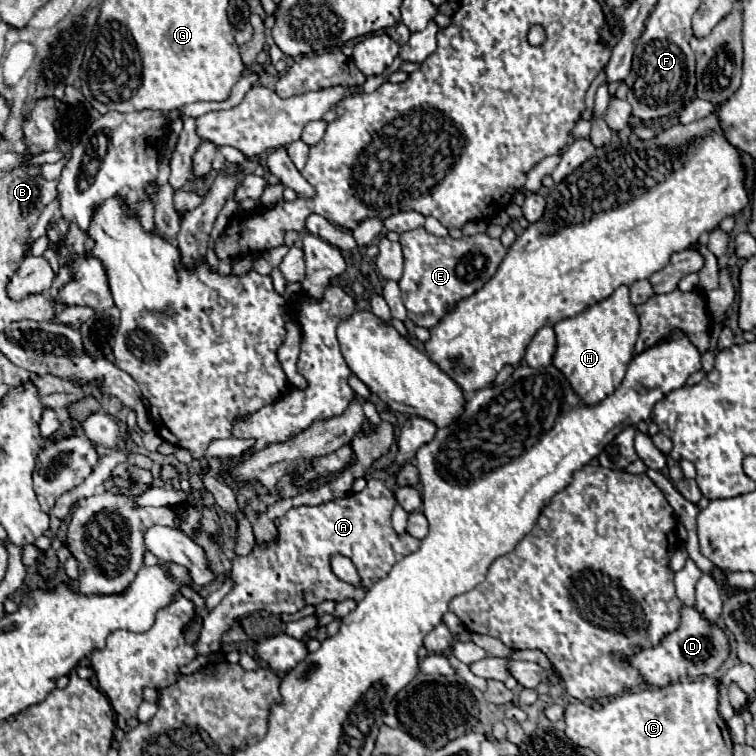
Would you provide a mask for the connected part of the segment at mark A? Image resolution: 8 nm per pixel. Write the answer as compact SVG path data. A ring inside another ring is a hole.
M368 480L362 492L354 492L346 498L334 498L318 506L298 506L276 518L278 540L266 546L254 546L252 554L236 556L232 562L232 582L234 588L228 592L222 602L204 618L200 638L196 642L198 654L212 654L220 650L220 640L230 626L256 610L266 610L272 614L294 614L304 606L320 604L324 600L342 602L352 598L360 602L366 592L386 574L392 566L402 560L406 554L418 550L420 540L410 534L396 534L390 522L392 508L396 506L394 492L384 486L380 480ZM332 556L348 556L358 576L362 578L362 588L352 586L340 580L332 568Z

